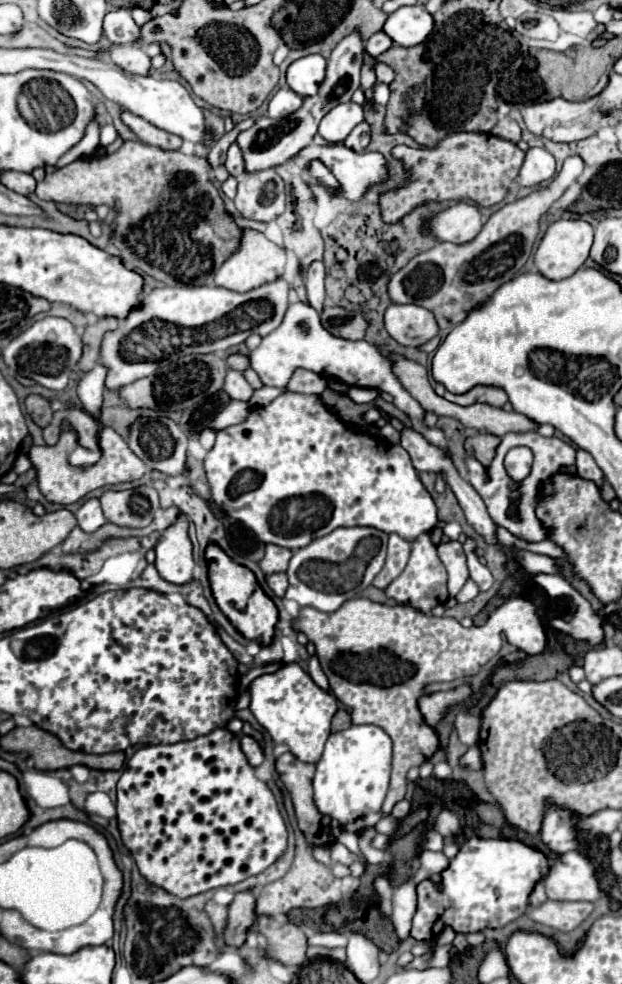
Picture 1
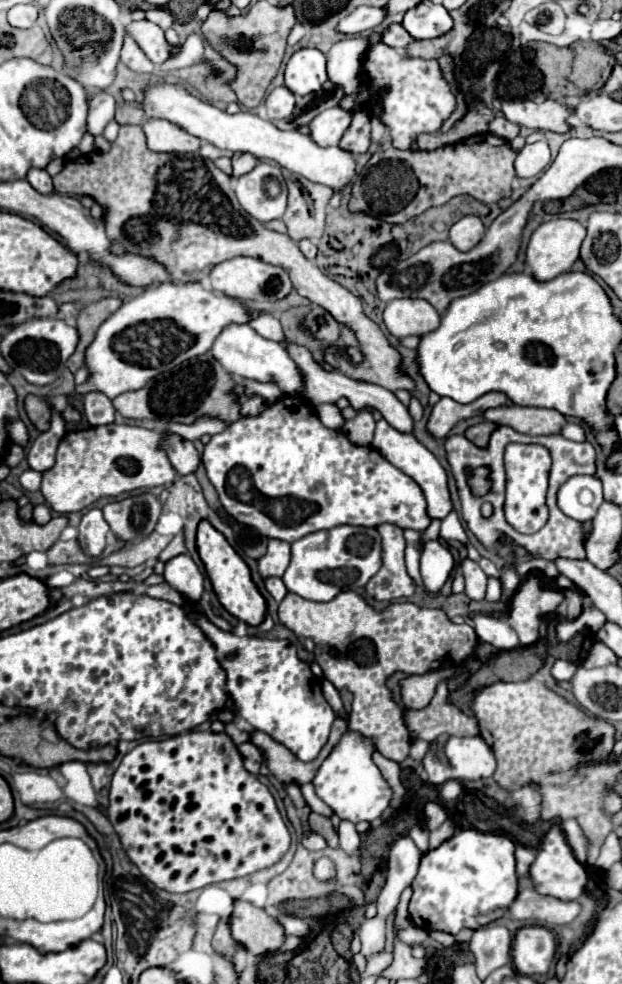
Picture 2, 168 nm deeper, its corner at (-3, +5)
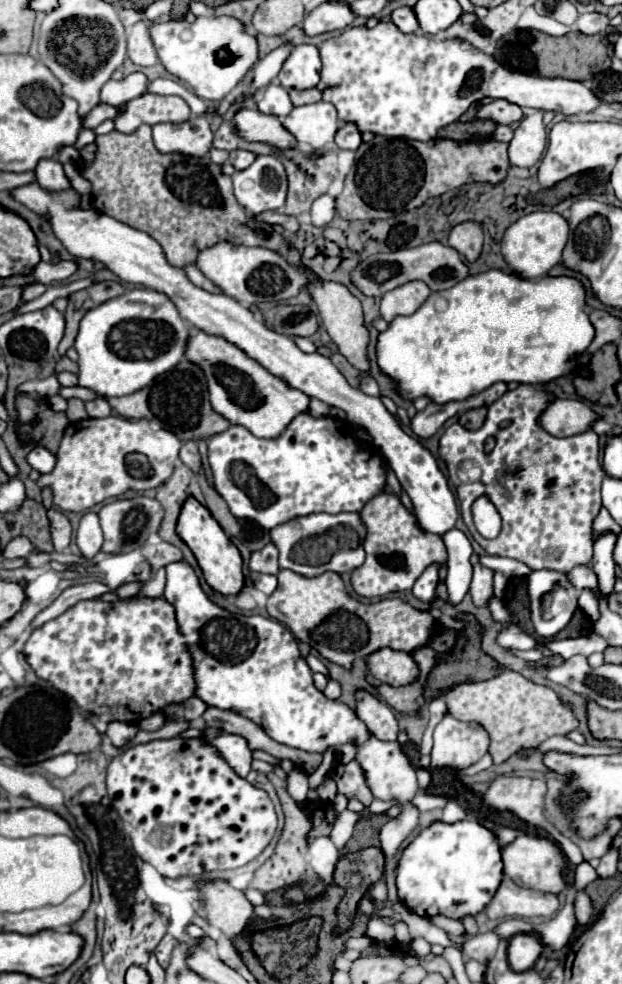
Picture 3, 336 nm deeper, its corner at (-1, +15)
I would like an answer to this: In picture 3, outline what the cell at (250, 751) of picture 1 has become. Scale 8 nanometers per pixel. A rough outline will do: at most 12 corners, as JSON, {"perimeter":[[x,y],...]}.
{"perimeter":[[219,734],[207,744],[231,764],[237,776],[251,770],[247,740],[235,734]]}

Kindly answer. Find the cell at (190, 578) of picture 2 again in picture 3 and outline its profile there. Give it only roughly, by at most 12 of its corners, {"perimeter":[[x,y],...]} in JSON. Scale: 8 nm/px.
{"perimeter":[[187,562],[163,598],[195,696],[305,752],[353,744],[373,798],[415,768],[313,684],[289,628],[207,598]]}

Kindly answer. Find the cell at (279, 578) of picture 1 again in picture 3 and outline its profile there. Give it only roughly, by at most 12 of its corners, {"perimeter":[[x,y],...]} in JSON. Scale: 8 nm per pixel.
{"perimeter":[[251,574],[253,586],[263,594],[277,588],[277,576]]}

